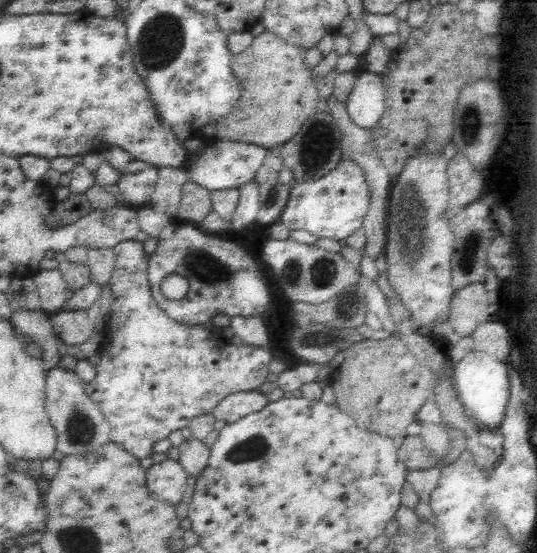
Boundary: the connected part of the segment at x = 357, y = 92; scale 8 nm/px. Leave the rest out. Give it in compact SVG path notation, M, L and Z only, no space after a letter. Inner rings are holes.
M367 70L357 73L355 84L346 100L351 121L362 130L373 130L384 115L382 75Z

